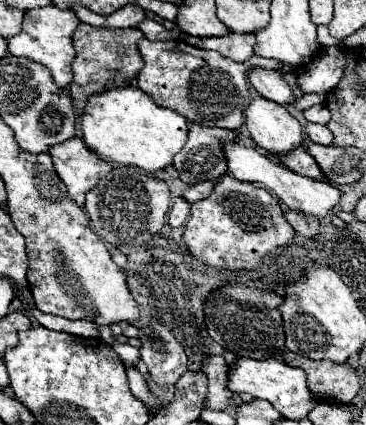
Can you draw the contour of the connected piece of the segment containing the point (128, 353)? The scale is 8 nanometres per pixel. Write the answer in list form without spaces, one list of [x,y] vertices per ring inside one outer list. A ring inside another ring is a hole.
[[[114,343],[112,349],[120,355],[120,359],[124,361],[126,367],[136,367],[136,363],[140,361],[140,349],[132,347],[128,343]]]

